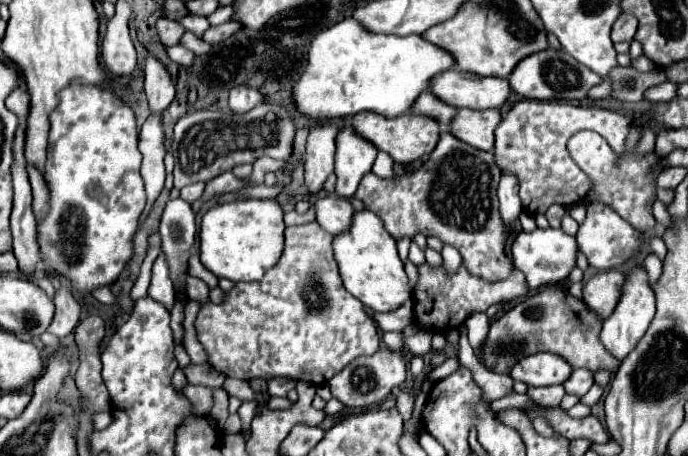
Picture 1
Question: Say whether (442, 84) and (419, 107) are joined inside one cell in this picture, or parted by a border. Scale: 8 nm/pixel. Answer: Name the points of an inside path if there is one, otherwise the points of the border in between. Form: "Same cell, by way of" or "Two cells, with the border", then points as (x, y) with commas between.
Two cells, with the border (428, 92), (434, 93), (434, 95), (437, 95), (437, 97), (445, 101), (445, 103), (448, 103), (449, 105), (454, 105), (456, 108), (459, 109)

